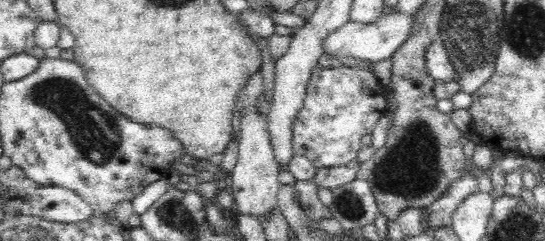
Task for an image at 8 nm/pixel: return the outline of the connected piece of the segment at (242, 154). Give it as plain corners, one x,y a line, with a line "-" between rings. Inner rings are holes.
252,104
244,108
243,118
240,118
240,142
238,142
238,160
233,169
232,190
236,208
242,214
258,217
260,222
273,212
276,206
276,192
281,186
278,174
281,172
277,164
274,148
268,133
267,115
259,112
259,108

